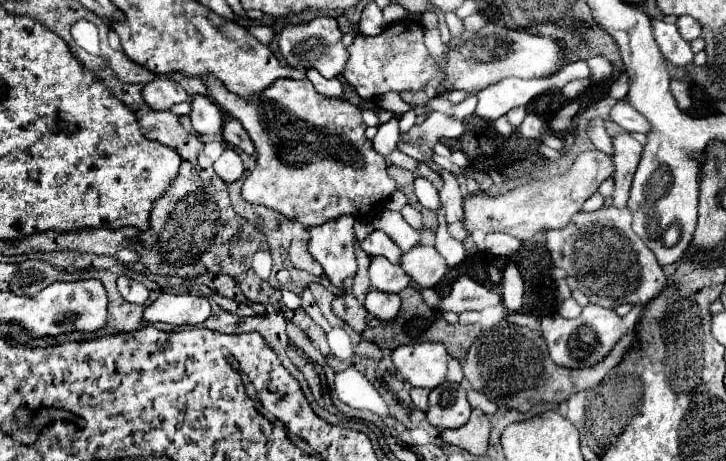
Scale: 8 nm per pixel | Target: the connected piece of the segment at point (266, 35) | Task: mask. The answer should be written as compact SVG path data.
M258 26L258 28L248 28L262 44L270 44L272 38L274 38L274 30L268 28L268 26Z

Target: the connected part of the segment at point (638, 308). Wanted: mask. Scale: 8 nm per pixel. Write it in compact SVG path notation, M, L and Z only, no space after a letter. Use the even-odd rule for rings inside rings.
M588 304L582 314L574 320L566 320L558 314L554 316L546 316L542 318L542 332L550 350L550 358L566 368L586 368L586 366L596 366L600 360L604 360L608 356L608 352L616 346L616 342L630 332L632 328L636 328L638 318L642 316L645 305L635 305L628 316L620 318L614 310L608 308L600 308L594 304Z

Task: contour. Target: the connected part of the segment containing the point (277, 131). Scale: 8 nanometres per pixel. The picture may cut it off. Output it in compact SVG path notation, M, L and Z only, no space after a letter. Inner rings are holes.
M210 76L202 82L210 96L242 122L256 146L256 168L242 186L246 202L278 210L308 228L344 214L358 220L372 220L374 210L380 212L396 190L396 182L386 172L386 158L364 136L366 124L362 110L346 100L318 94L308 78L280 78L256 94L254 100L244 100L228 92Z

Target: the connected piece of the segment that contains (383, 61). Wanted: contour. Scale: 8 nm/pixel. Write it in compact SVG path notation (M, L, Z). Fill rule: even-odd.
M402 20L390 24L378 36L356 36L352 46L348 46L350 58L342 76L356 88L358 96L364 100L374 100L386 92L420 90L428 80L436 76L436 66L428 56L424 46L424 30L416 20Z

